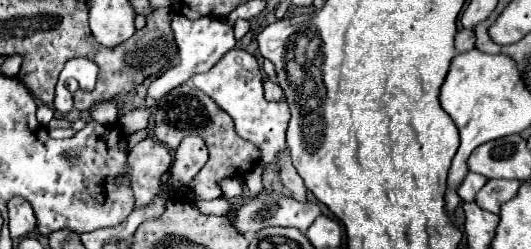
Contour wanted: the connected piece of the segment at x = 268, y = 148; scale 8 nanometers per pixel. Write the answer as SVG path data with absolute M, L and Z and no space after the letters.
M233 48L209 72L193 76L191 82L195 88L203 90L209 98L213 98L215 104L233 118L235 132L241 138L245 138L245 140L249 140L261 148L261 164L263 166L267 162L279 162L281 164L283 184L291 190L293 198L305 200L307 188L305 188L303 180L299 178L297 170L293 168L287 146L285 146L285 130L287 130L287 122L291 118L289 106L287 106L287 102L267 102L263 98L263 76L261 76L261 70L257 66L255 56L249 54L247 50Z

